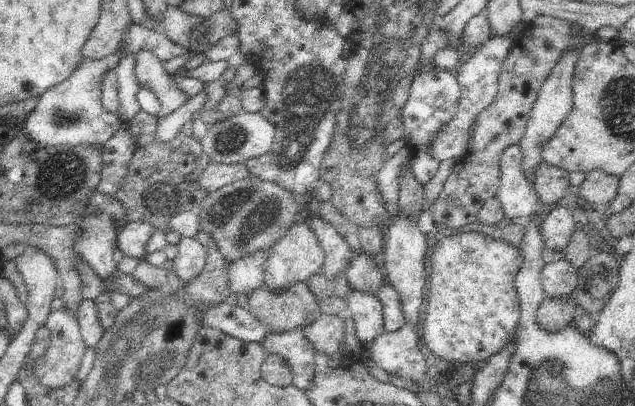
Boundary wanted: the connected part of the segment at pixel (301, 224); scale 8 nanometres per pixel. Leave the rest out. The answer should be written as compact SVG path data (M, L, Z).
M301 218L289 228L289 232L283 236L283 240L279 240L277 245L270 249L265 264L265 287L273 290L273 292L279 292L279 294L288 292L293 284L307 282L313 274L321 273L325 258L325 252L319 246L317 236L315 236L307 221Z

